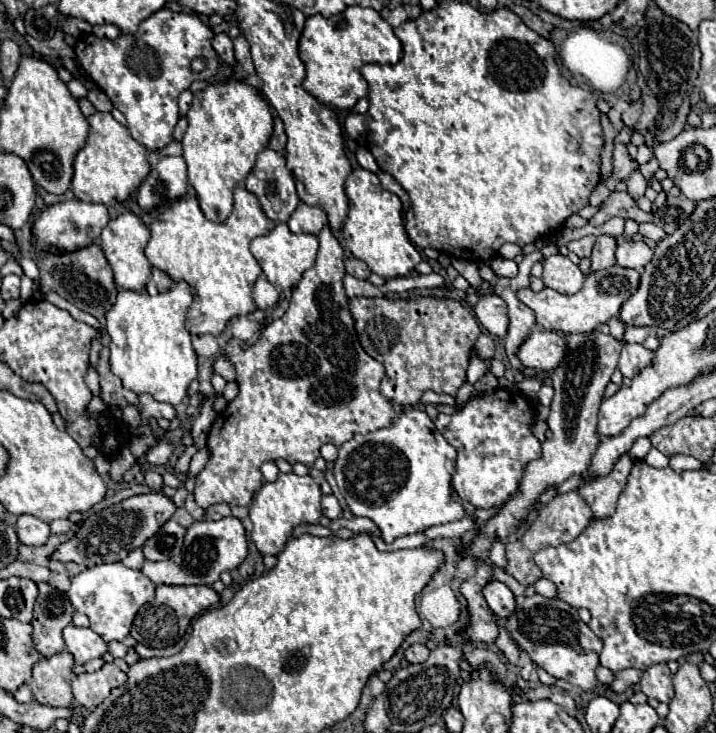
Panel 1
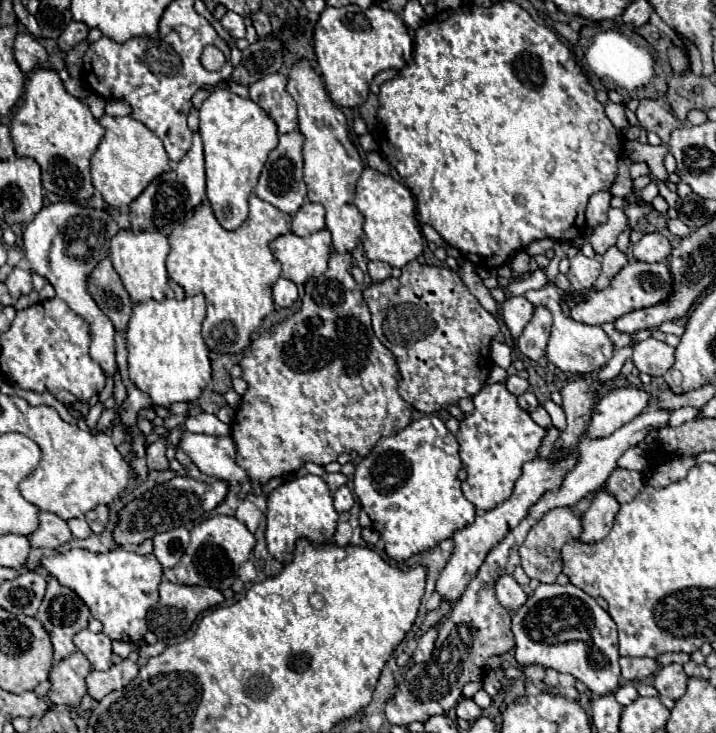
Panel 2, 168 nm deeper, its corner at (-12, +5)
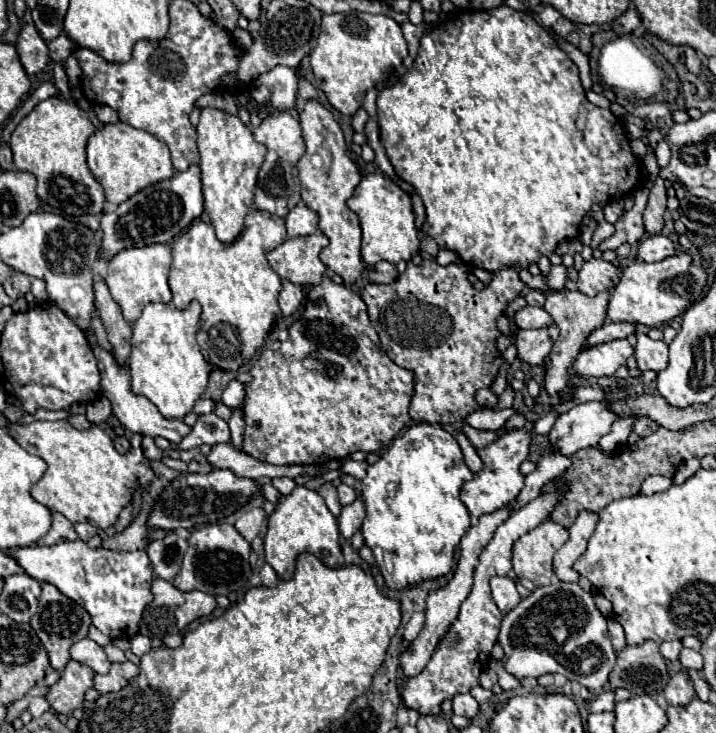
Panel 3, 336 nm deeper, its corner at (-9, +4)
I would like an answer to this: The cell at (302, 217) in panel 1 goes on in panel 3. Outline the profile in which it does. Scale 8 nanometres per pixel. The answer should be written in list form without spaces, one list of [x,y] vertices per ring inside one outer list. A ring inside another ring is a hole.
[[[299,202],[299,204],[287,214],[287,218],[285,218],[287,234],[289,234],[289,238],[309,236],[309,234],[317,232],[317,222],[319,222],[317,212],[309,210],[303,202]]]

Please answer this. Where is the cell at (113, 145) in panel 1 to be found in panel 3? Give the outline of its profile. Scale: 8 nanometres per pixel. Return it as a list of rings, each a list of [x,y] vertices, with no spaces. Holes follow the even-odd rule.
[[[125,122],[105,124],[87,142],[87,164],[95,180],[103,186],[105,198],[111,204],[121,204],[129,200],[139,190],[149,184],[161,182],[173,176],[173,164],[169,158],[169,148],[145,130],[137,130]]]

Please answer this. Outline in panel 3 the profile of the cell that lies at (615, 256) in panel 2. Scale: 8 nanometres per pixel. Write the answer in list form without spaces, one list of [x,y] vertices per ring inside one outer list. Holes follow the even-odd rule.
[[[609,290],[599,292],[597,296],[585,296],[581,292],[547,292],[547,302],[545,302],[545,312],[553,318],[553,322],[559,326],[561,334],[557,338],[557,342],[553,344],[551,350],[551,368],[547,368],[545,374],[545,390],[553,396],[559,390],[565,388],[567,384],[567,376],[571,372],[571,364],[579,352],[579,348],[585,344],[585,340],[589,338],[589,334],[593,330],[597,330],[599,326],[605,324],[605,308],[607,308],[607,298],[609,298]]]

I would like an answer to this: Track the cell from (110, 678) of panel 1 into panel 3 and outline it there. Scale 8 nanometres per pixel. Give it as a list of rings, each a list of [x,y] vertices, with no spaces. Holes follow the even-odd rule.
[[[133,662],[111,664],[109,674],[105,674],[105,676],[95,674],[95,686],[93,686],[93,688],[95,688],[99,694],[117,692],[117,690],[121,690],[125,684],[129,684],[137,674],[139,674],[139,666],[135,666]]]

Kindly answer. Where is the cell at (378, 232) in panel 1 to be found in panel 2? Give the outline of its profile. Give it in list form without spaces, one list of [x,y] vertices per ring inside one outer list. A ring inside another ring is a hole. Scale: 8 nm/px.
[[[366,167],[356,185],[354,205],[364,215],[364,253],[370,261],[384,261],[392,267],[404,267],[406,263],[414,261],[424,251],[424,235],[418,227],[414,217],[416,203],[414,195],[408,191],[406,185],[394,181],[390,175],[374,171]]]

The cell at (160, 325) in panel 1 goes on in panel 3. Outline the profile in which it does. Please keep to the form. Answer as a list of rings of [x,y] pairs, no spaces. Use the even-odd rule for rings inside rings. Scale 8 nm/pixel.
[[[191,302],[185,310],[177,310],[171,304],[147,304],[143,308],[143,314],[137,322],[133,322],[133,338],[131,338],[131,356],[129,356],[129,374],[131,374],[131,390],[135,394],[141,394],[149,398],[157,410],[165,418],[183,418],[187,412],[191,412],[193,404],[203,396],[207,388],[207,378],[213,366],[203,358],[199,344],[195,340],[195,334],[199,330],[199,314],[201,306],[199,302]]]

